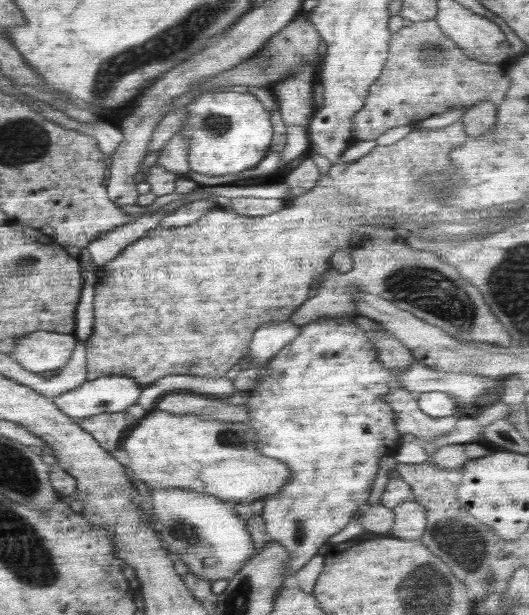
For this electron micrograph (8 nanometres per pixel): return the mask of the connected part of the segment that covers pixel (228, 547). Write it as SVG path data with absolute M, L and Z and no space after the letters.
M175 488L173 490L151 489L151 500L153 502L149 508L160 527L158 535L167 551L174 556L173 559L182 572L195 573L199 579L209 579L211 582L223 579L229 580L253 557L252 552L256 550L255 545L251 542L251 536L246 530L247 522L241 519L234 510L231 510L233 504L230 502L179 488L177 490Z

